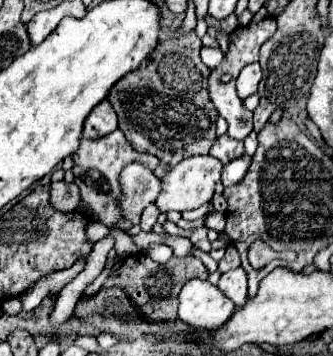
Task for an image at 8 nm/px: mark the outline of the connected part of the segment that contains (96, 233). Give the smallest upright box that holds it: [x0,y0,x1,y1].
[86,222,110,244]

